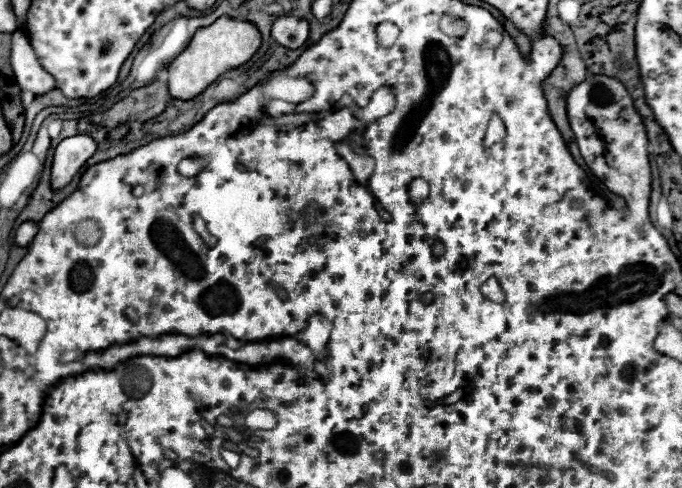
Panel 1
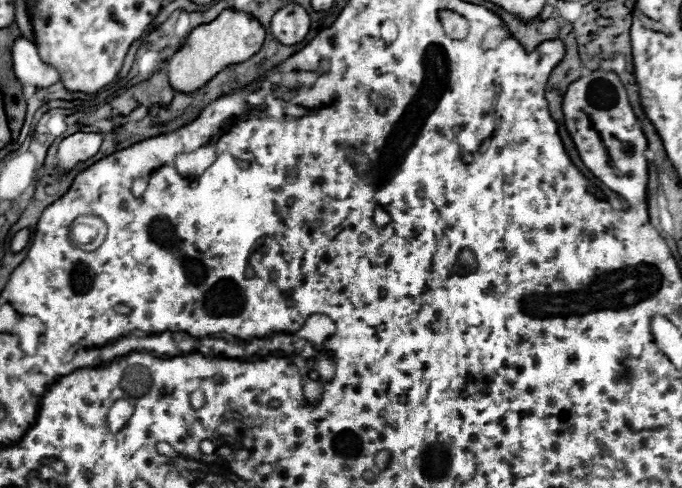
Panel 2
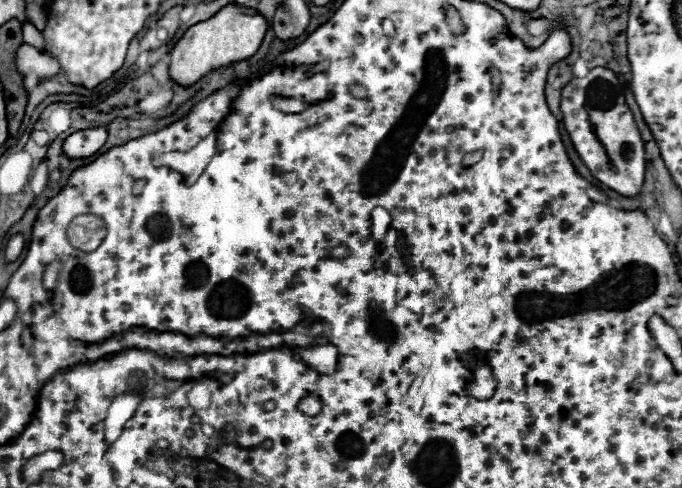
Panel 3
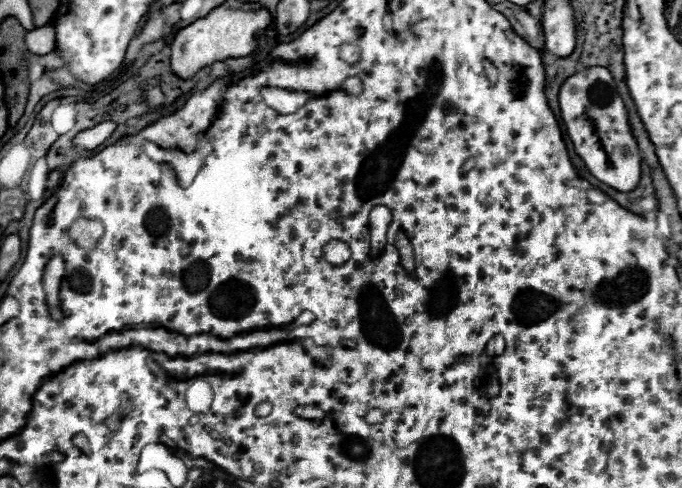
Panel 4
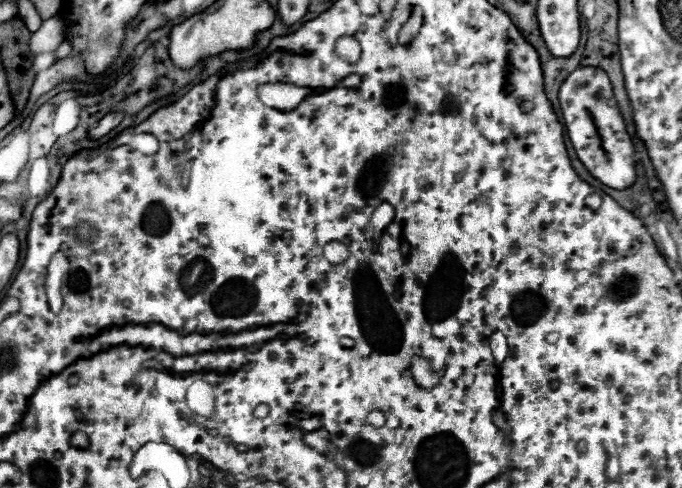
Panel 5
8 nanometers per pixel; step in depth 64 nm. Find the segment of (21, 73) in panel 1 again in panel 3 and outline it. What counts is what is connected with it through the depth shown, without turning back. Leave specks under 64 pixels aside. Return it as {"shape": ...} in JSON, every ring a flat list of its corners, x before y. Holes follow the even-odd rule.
{"shape":[[22,44,22,48,18,50,18,70,28,76,28,74,38,74,40,80,46,80,50,76,54,76,54,72,60,72,60,62,54,56,42,54,36,48]]}

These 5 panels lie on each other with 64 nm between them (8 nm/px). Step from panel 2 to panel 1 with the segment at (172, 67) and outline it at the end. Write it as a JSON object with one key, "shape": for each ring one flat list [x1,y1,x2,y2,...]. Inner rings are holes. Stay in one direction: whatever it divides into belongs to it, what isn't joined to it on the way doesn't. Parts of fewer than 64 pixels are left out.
{"shape":[[220,16,214,24,198,28,190,44,168,64,168,90,172,98,190,100,204,92,220,74,248,62,262,44,258,28,248,20]]}

